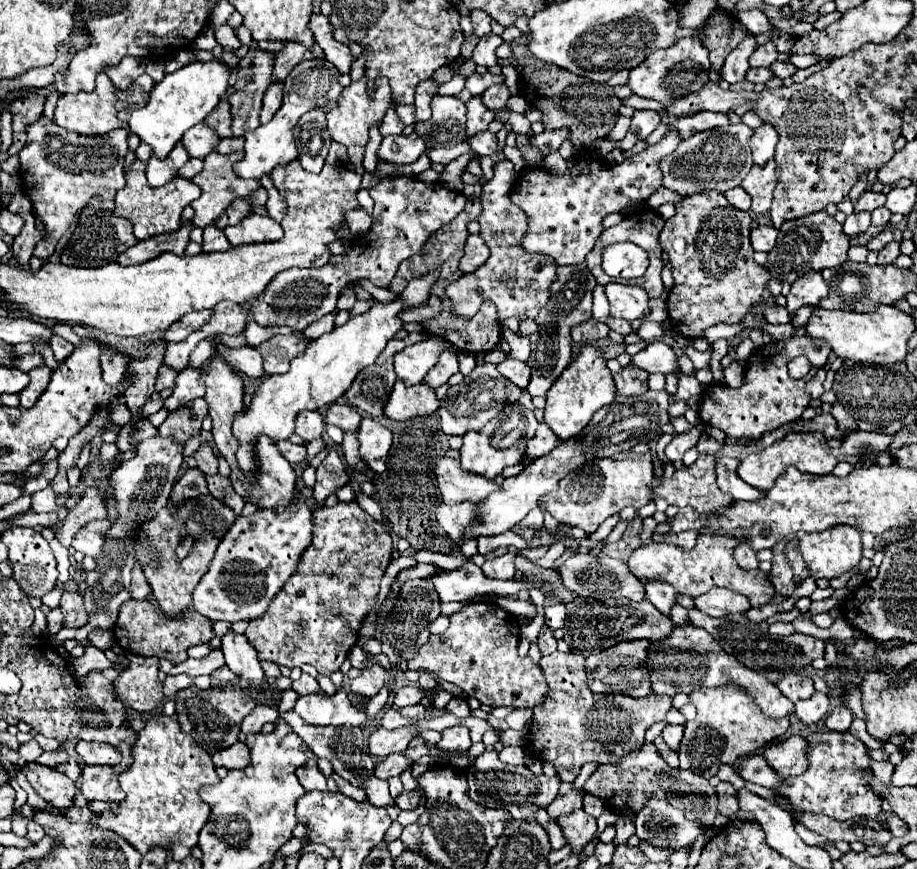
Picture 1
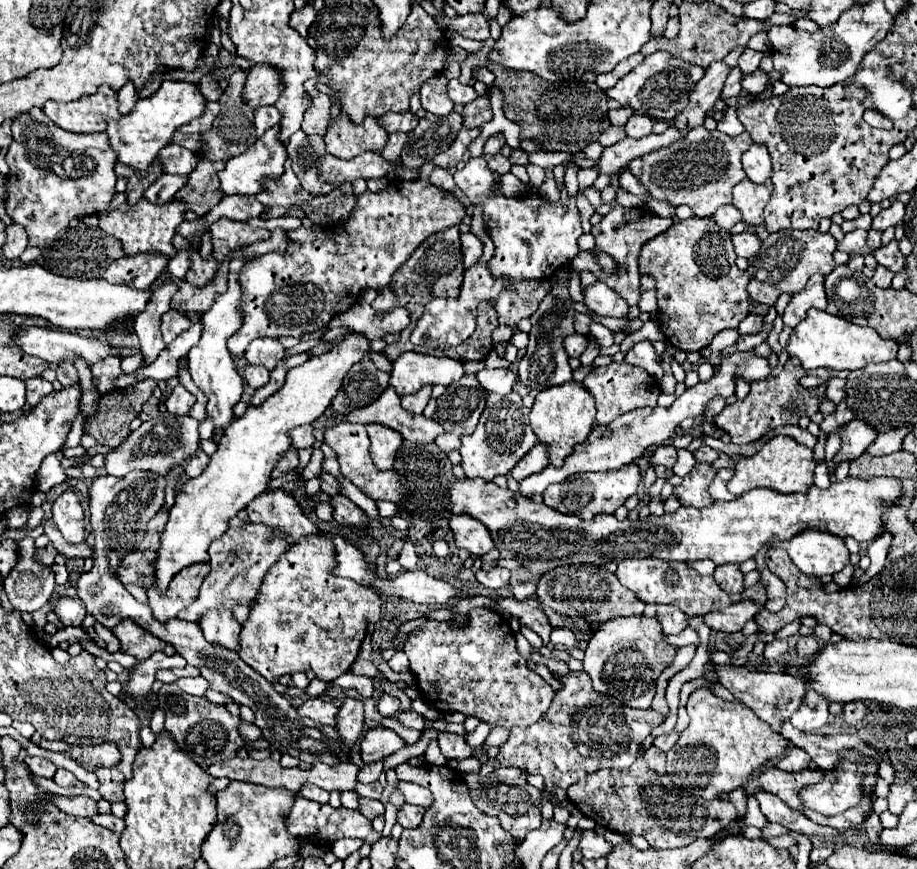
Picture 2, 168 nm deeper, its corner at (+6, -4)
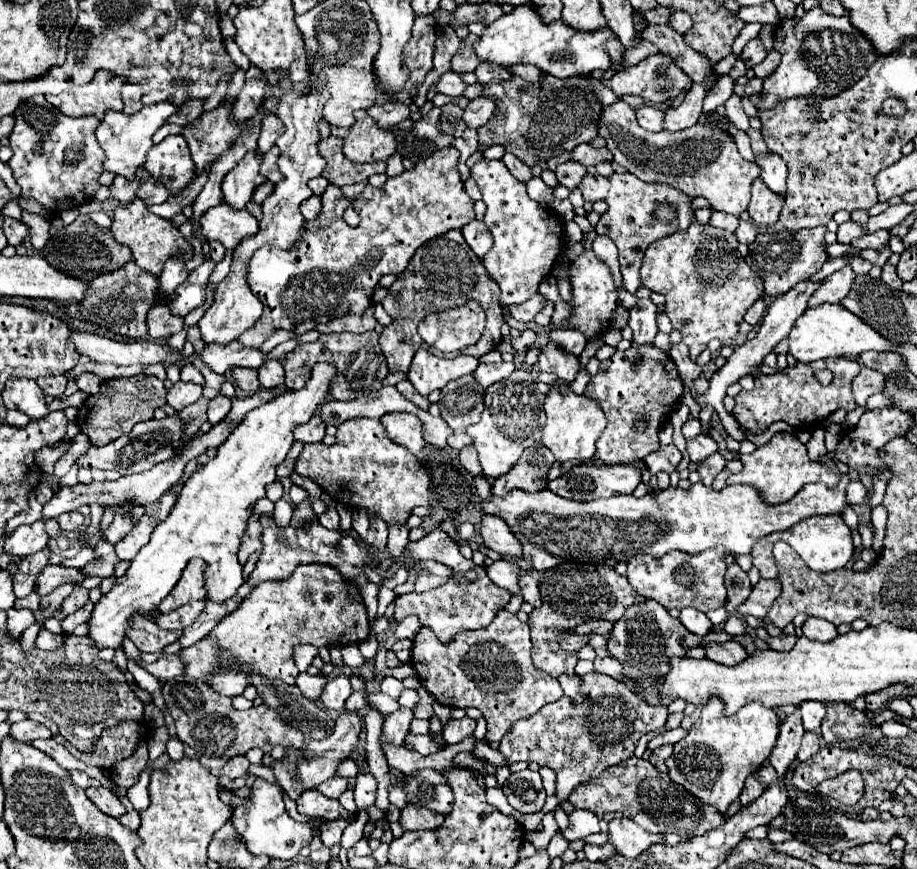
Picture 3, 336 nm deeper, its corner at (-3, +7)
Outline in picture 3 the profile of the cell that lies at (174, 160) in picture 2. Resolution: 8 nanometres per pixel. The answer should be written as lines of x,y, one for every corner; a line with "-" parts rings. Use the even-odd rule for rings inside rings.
168,136
152,146
142,168
158,182
162,182
170,196
182,192
194,178
194,162
188,144
182,136

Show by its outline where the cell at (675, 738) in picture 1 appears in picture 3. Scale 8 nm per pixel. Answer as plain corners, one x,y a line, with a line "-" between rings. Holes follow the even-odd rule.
678,727
671,731
666,731
660,734
660,736
652,738
652,740
648,742
648,750
654,750
654,748
658,748
658,746
662,746
662,744
675,744
682,740
687,733
688,732
682,727

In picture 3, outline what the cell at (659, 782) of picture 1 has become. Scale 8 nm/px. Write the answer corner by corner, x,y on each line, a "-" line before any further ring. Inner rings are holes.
628,758
616,766
606,768
598,778
580,784
568,798
574,808
584,808
594,812
600,820
610,822
612,818
634,820
648,832
668,834
674,832
682,838
702,836
708,830
714,830
724,824
726,816
716,812
716,808
700,802
688,794
682,786
670,780
668,774
662,774
644,758

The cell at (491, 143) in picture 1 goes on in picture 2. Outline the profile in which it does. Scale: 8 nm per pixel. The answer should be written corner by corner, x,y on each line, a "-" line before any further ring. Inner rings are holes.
483,155
483,159
487,161
489,169
495,171
497,175
503,175
503,173
507,173
511,169
511,163
503,155

